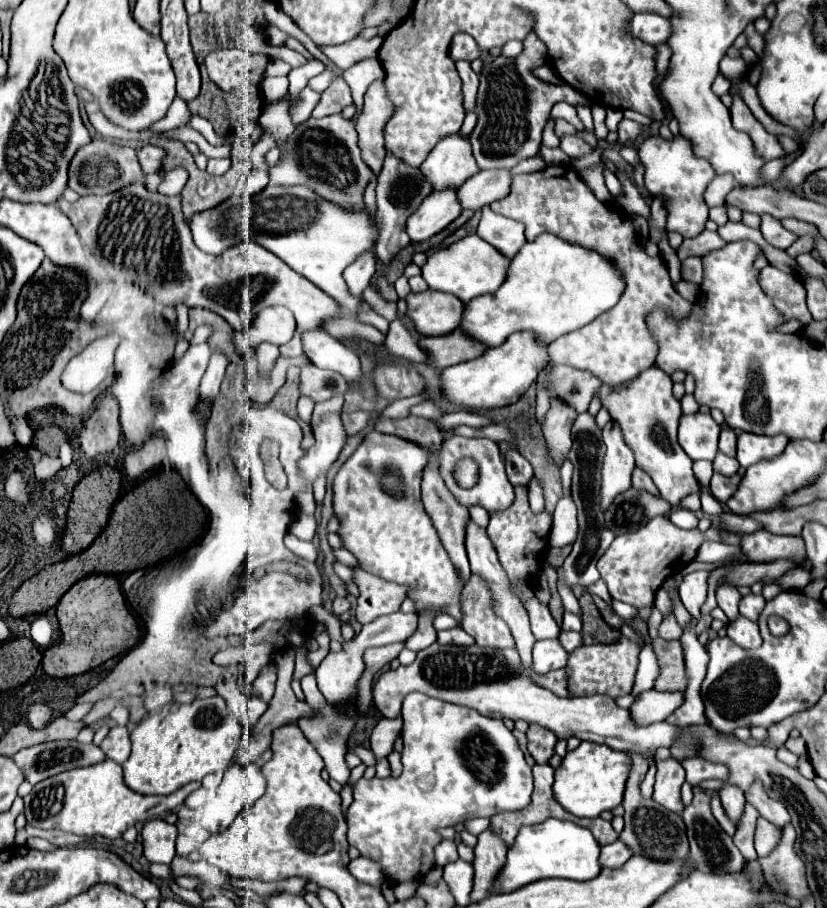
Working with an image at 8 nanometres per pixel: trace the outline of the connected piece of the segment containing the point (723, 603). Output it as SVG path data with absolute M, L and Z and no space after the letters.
M722 585L722 587L718 589L716 597L718 597L718 607L726 613L728 621L730 621L730 623L736 621L736 617L738 617L738 601L740 601L740 597L742 597L742 595L738 593L738 589L732 587L732 585Z

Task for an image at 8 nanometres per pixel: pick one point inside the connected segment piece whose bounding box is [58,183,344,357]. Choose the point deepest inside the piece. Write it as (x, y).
(246, 278)

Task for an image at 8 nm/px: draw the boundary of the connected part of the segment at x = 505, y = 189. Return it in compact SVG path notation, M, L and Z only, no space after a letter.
M490 169L480 171L474 177L466 179L464 185L458 189L460 203L464 209L480 211L484 205L504 199L510 193L512 173L508 169Z

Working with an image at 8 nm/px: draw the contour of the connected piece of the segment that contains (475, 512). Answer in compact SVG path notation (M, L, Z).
M473 505L469 508L470 518L480 527L486 528L489 522L489 514L480 505Z

